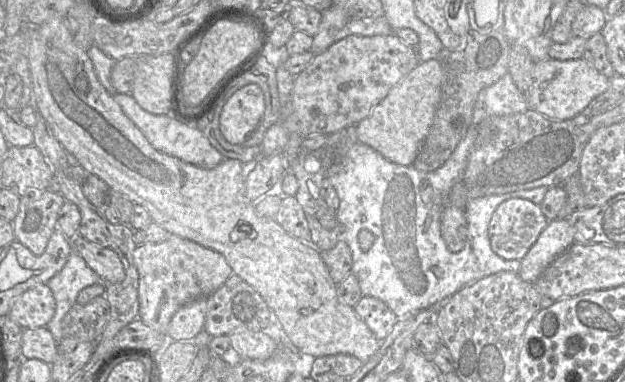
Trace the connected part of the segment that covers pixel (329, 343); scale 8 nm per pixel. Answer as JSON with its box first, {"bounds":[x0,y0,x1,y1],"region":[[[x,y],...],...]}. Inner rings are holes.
{"bounds":[27,17,380,364],"region":[[[53,17],[40,26],[33,26],[31,31],[31,43],[27,53],[30,75],[33,89],[33,105],[38,113],[48,123],[53,135],[62,145],[66,152],[73,154],[89,174],[102,179],[111,192],[116,192],[127,197],[133,204],[143,206],[151,215],[153,222],[160,225],[173,235],[194,241],[204,247],[222,254],[233,273],[239,276],[247,284],[252,286],[264,299],[267,306],[273,313],[273,318],[281,325],[285,332],[287,342],[299,353],[305,353],[314,357],[332,356],[337,354],[348,354],[358,358],[363,364],[367,363],[370,357],[379,349],[380,343],[368,328],[366,323],[356,314],[354,307],[341,303],[337,297],[337,285],[331,278],[328,269],[321,257],[321,252],[315,247],[312,241],[301,241],[288,234],[275,218],[267,218],[258,215],[255,211],[255,202],[247,197],[245,173],[246,166],[239,160],[225,159],[217,167],[204,169],[190,163],[186,163],[176,157],[164,154],[156,150],[145,138],[140,129],[125,115],[119,104],[105,90],[99,82],[86,50],[79,47],[73,40],[73,36],[66,25],[66,18]],[[301,310],[308,310],[308,314],[302,315]]]}

